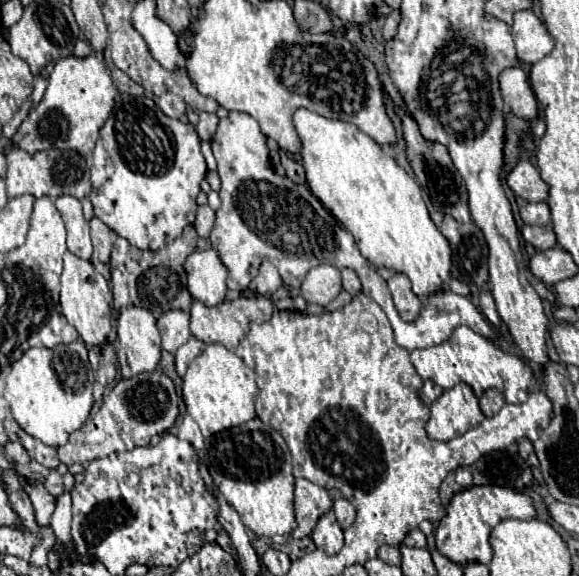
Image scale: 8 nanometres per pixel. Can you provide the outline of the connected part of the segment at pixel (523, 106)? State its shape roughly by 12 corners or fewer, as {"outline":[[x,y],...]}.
{"outline":[[520,67],[498,77],[504,103],[524,119],[538,117],[538,101]]}

